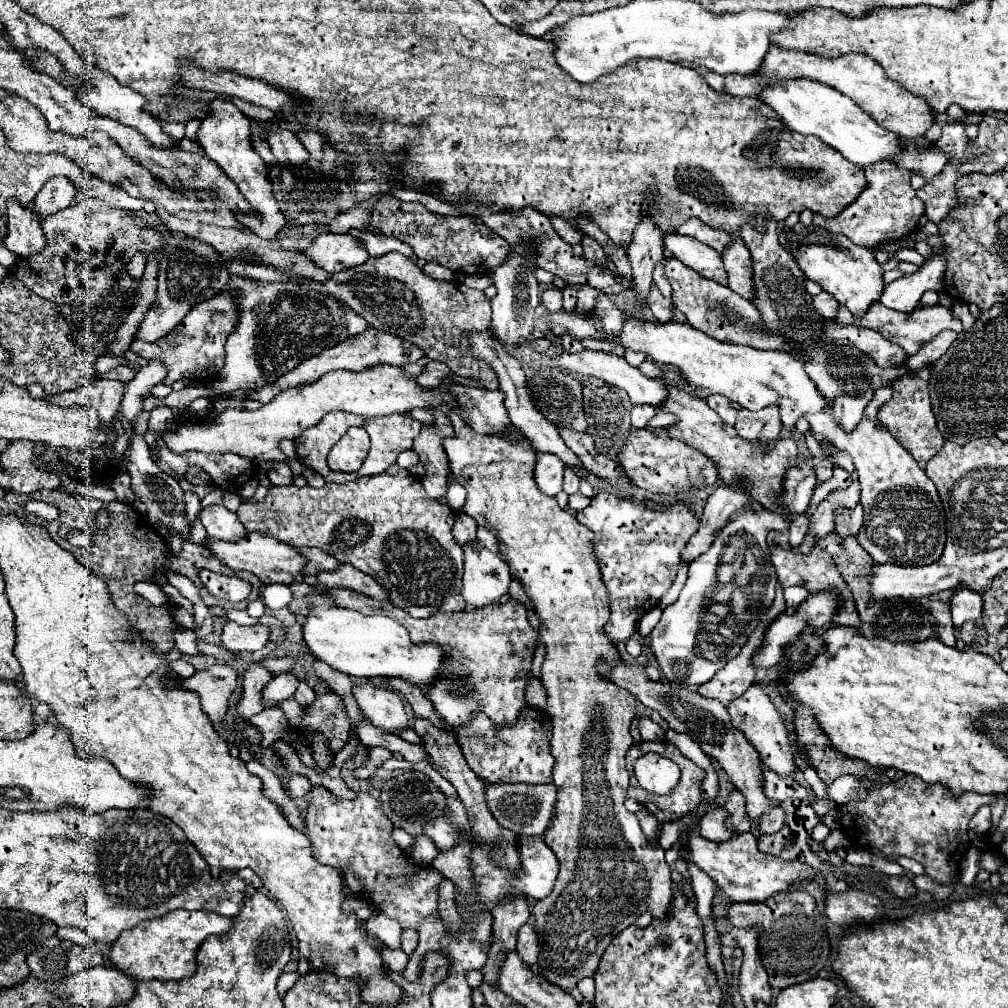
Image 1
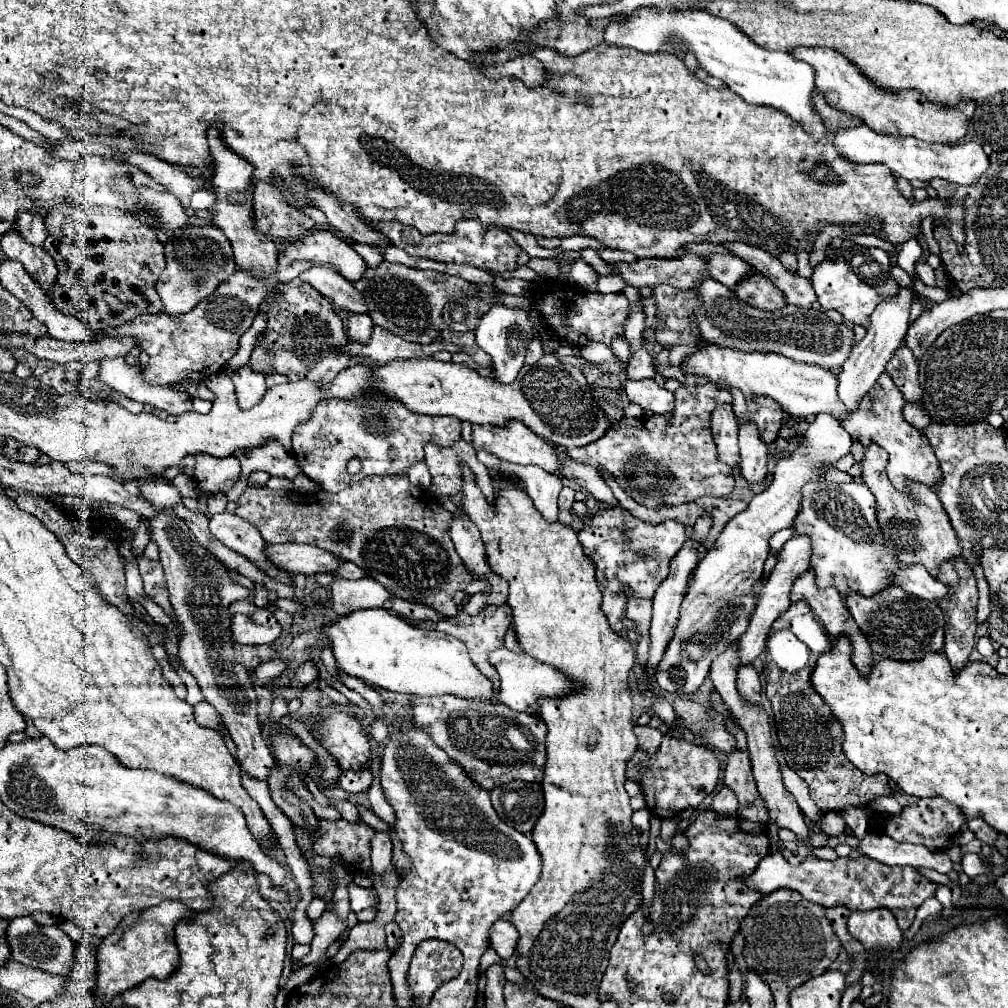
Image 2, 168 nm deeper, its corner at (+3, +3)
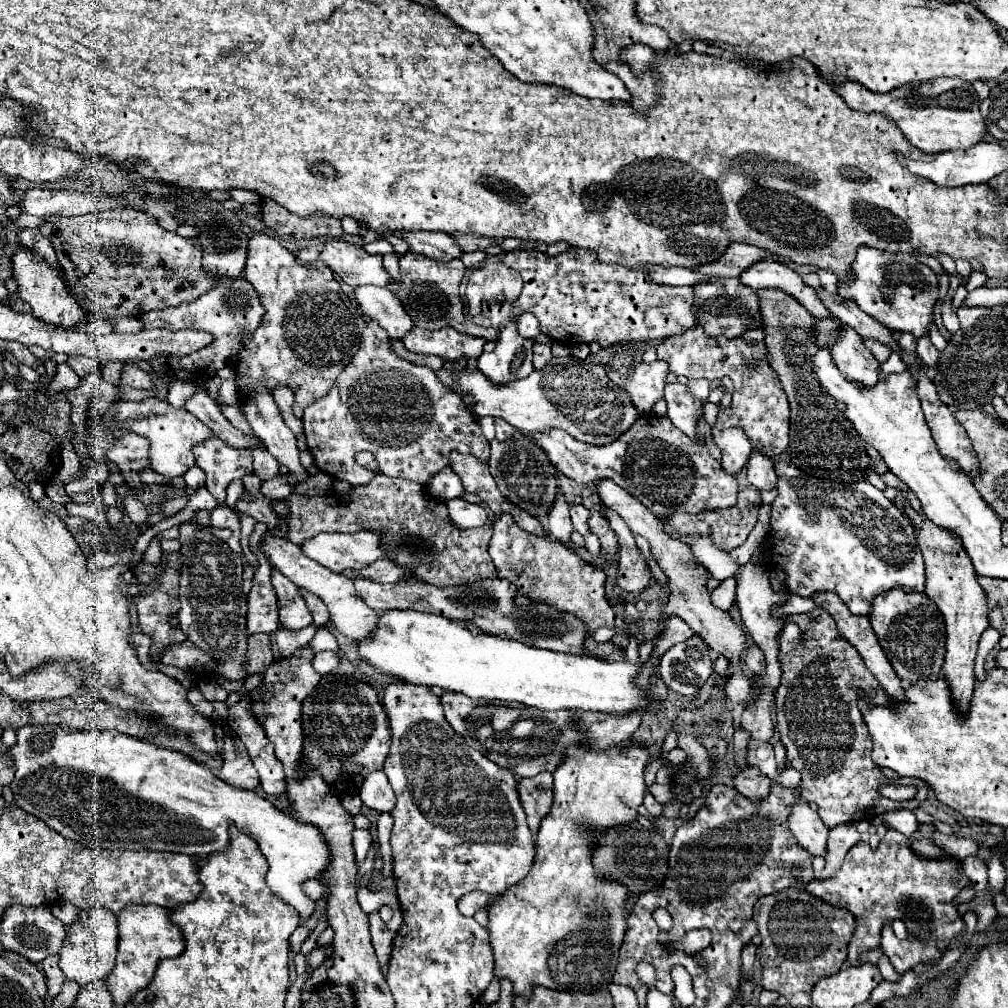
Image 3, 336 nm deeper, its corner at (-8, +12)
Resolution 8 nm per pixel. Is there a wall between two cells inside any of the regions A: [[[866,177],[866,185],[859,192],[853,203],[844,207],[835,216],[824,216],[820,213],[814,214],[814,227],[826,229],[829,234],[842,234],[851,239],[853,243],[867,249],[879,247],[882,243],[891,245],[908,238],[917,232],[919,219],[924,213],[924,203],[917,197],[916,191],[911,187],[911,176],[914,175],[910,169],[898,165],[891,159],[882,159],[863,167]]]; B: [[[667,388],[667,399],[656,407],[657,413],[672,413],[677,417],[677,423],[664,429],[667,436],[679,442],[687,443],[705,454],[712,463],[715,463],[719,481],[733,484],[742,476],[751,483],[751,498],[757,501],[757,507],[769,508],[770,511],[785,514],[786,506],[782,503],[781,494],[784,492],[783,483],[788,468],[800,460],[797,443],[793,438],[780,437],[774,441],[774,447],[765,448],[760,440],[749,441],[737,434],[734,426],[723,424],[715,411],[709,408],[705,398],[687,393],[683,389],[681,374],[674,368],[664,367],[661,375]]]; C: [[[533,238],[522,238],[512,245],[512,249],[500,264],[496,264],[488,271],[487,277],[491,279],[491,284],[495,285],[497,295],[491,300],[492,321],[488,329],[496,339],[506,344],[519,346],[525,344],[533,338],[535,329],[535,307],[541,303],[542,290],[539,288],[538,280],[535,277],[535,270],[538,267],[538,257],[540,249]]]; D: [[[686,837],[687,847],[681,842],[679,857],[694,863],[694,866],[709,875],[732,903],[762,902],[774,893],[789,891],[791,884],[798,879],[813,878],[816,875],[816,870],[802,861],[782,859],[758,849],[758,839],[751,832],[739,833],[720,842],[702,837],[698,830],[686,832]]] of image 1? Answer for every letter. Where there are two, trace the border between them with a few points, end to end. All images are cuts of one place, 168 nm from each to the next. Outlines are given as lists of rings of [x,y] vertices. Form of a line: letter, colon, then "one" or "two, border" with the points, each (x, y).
A: one
B: one
C: one
D: one

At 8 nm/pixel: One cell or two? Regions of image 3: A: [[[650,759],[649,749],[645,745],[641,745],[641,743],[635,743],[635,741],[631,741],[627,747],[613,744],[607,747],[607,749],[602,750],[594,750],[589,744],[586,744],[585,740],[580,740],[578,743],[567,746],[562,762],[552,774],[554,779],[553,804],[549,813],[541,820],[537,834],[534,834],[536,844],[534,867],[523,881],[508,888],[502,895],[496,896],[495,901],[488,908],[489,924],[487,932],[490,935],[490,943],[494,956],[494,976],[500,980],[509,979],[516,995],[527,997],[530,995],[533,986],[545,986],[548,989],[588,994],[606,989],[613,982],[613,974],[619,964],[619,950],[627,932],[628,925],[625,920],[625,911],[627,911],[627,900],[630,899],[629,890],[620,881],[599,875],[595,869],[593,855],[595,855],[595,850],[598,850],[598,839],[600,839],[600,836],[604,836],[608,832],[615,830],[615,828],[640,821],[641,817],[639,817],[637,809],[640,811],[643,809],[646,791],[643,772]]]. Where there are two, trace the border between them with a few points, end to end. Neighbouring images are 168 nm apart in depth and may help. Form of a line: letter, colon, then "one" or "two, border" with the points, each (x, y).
A: one

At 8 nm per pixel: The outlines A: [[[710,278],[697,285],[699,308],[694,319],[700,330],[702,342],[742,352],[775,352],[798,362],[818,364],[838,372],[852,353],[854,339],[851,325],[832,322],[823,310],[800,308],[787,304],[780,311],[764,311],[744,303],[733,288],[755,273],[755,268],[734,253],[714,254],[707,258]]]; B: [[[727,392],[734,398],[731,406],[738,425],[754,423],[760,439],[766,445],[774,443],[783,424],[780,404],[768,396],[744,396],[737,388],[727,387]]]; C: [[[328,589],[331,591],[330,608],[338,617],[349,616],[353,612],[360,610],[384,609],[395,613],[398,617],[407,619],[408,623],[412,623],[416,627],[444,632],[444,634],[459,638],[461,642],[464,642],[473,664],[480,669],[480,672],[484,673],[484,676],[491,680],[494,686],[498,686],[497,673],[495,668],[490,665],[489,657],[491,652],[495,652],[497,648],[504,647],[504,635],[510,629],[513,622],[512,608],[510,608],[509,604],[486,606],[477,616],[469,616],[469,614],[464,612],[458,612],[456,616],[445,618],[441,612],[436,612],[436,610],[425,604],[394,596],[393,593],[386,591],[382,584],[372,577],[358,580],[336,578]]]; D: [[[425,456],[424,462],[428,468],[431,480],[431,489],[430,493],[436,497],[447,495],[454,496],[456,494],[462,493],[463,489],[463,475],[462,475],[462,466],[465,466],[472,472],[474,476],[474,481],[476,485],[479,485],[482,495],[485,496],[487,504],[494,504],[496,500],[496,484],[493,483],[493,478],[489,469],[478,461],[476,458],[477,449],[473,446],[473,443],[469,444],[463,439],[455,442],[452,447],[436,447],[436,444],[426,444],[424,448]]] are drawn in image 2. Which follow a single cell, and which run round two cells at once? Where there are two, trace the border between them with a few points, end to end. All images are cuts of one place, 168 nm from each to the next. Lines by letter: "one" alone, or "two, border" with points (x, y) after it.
A: two, border (710, 277), (719, 281), (725, 287), (732, 289)
B: one
C: two, border (445, 618), (438, 621), (407, 619)
D: one

